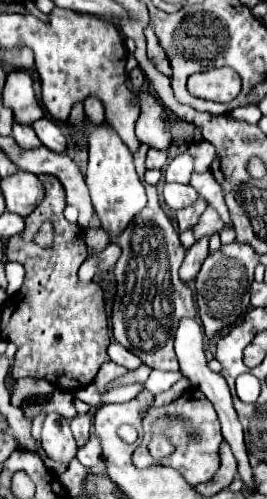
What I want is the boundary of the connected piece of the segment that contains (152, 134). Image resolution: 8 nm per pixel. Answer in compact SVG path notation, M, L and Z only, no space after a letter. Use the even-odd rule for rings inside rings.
M140 93L140 103L142 103L142 113L140 119L136 121L136 137L140 139L140 143L148 147L162 151L168 149L170 129L162 103L150 93Z

